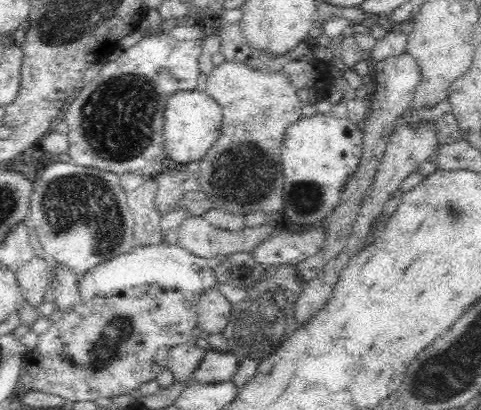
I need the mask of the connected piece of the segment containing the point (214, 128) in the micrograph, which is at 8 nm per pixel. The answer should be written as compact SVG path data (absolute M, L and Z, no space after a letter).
M179 91L167 103L164 110L164 143L168 157L180 166L202 159L218 141L223 124L222 107L206 92Z

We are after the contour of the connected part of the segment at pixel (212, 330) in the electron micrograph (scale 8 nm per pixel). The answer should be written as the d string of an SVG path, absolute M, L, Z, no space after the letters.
M216 286L206 289L198 301L197 331L211 334L222 333L231 319L230 301Z

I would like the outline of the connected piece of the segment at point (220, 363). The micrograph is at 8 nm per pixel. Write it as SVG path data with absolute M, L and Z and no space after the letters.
M208 349L202 363L190 374L189 381L201 383L214 383L230 380L241 360L233 353L226 351L214 351Z

